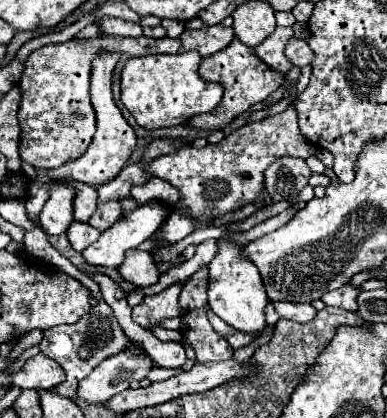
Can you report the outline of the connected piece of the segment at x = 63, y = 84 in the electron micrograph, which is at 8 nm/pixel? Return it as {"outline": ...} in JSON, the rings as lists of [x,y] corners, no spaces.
{"outline":[[[96,37],[88,41],[70,39],[60,45],[46,45],[36,49],[20,77],[22,101],[18,111],[20,121],[20,157],[34,167],[60,167],[68,161],[82,157],[88,149],[94,131],[96,117],[90,103],[90,67],[98,53],[120,51],[124,55],[150,55],[150,53],[170,53],[176,55],[180,49],[178,39],[150,39],[150,37]]]}

